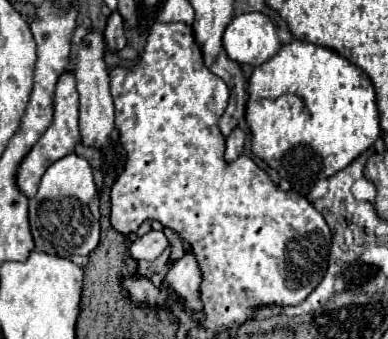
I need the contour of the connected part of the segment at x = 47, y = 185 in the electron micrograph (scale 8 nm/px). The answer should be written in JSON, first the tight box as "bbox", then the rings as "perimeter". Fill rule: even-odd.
{"bbox":[29,153,99,259],"perimeter":[[[75,153],[55,161],[45,171],[37,195],[29,201],[29,223],[35,249],[65,259],[71,255],[89,255],[99,245],[99,219],[99,195],[89,161]]]}

